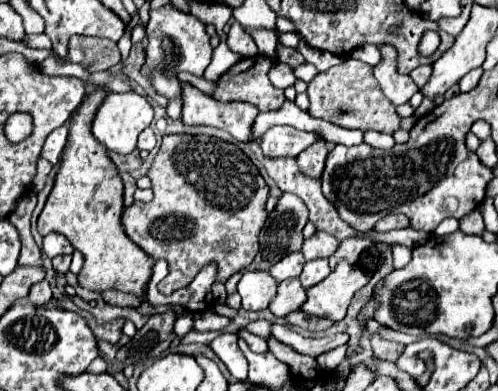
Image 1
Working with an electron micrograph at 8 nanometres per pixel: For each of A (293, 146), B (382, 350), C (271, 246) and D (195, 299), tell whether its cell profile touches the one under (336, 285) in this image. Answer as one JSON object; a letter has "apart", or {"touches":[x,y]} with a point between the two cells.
{"A":"apart","B":"apart","C":"apart","D":"apart"}

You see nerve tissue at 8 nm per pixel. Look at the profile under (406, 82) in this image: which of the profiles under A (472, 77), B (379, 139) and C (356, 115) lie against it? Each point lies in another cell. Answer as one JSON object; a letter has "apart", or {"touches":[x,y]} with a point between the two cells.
{"A":"apart","B":"apart","C":{"touches":[381,89]}}

